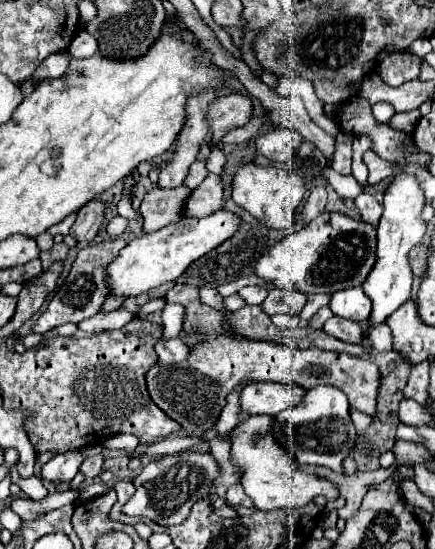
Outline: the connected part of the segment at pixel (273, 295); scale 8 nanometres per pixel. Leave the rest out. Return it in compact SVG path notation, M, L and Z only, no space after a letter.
M269 290L265 302L261 308L273 316L273 314L299 314L307 302L307 296L301 292L289 292L289 290Z

